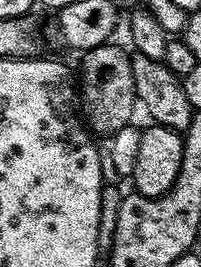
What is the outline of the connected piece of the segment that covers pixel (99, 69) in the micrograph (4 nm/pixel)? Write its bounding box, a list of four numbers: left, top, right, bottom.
[78,43,136,139]

